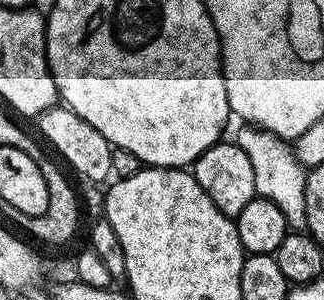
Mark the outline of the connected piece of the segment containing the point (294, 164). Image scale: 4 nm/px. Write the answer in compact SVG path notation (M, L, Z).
M245 125L242 127L243 129L239 130L235 137L235 143L249 155L254 163L256 194L277 203L292 230L304 230L307 225L304 199L304 183L307 173L304 166L300 164L292 148L282 138L256 126Z

